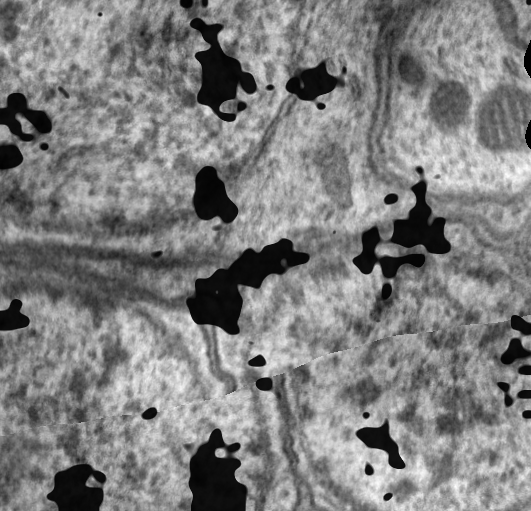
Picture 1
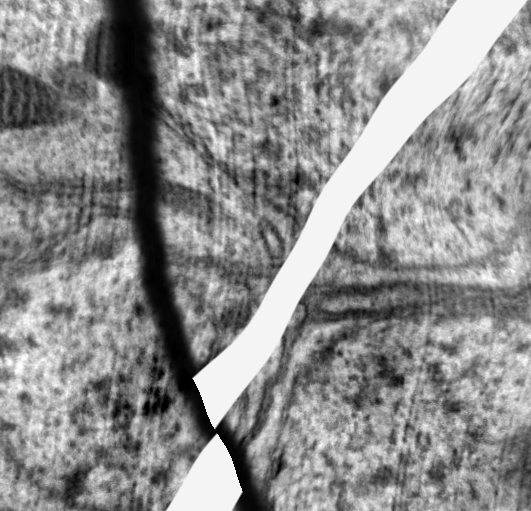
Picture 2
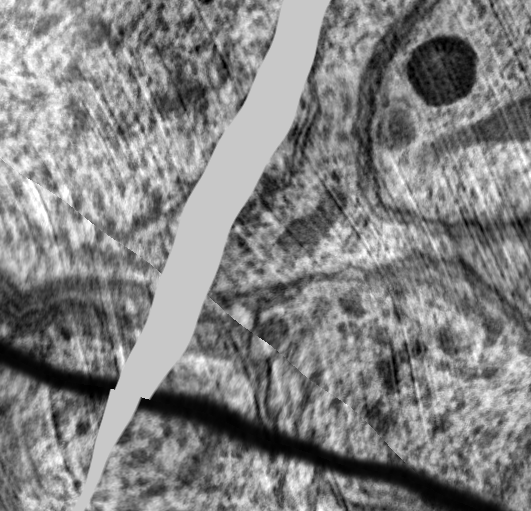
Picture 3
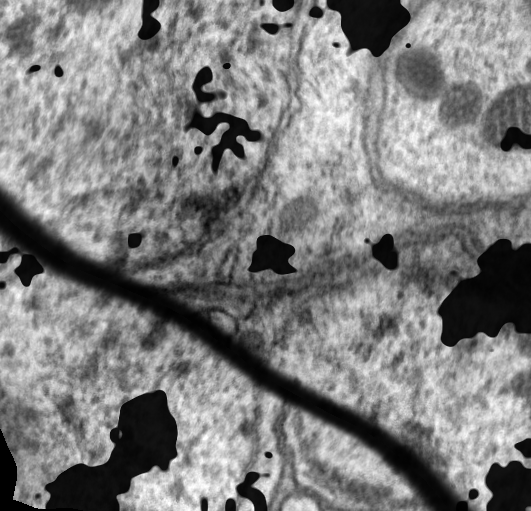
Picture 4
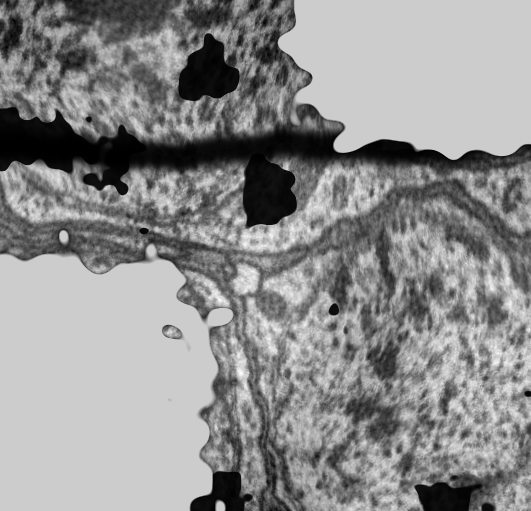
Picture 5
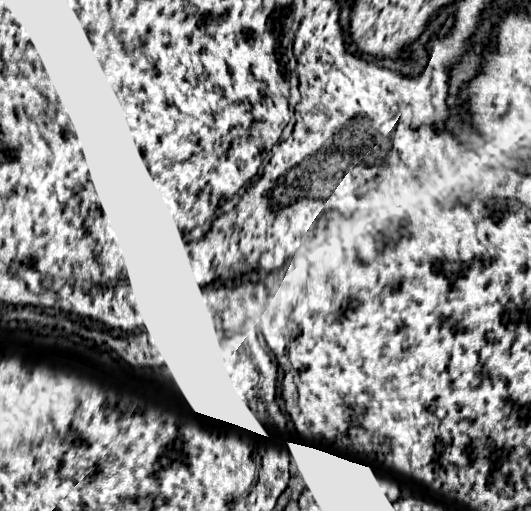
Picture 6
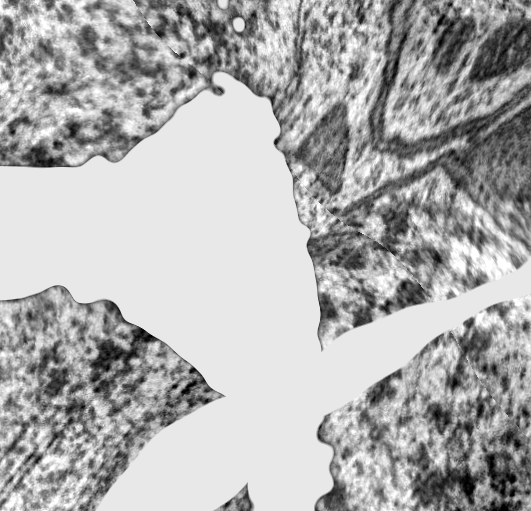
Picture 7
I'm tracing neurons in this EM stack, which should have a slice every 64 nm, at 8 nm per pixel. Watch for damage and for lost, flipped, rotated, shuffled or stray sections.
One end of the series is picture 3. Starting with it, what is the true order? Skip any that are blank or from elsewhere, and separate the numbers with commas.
3, 5, 2, 4, 1, 7, 6

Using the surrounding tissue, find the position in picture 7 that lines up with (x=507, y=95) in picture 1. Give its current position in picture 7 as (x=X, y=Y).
(x=513, y=24)

